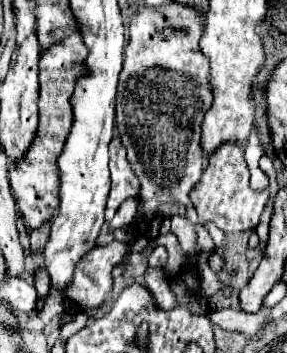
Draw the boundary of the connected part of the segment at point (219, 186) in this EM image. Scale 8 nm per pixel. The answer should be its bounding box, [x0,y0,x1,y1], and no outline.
[189,143,269,233]

